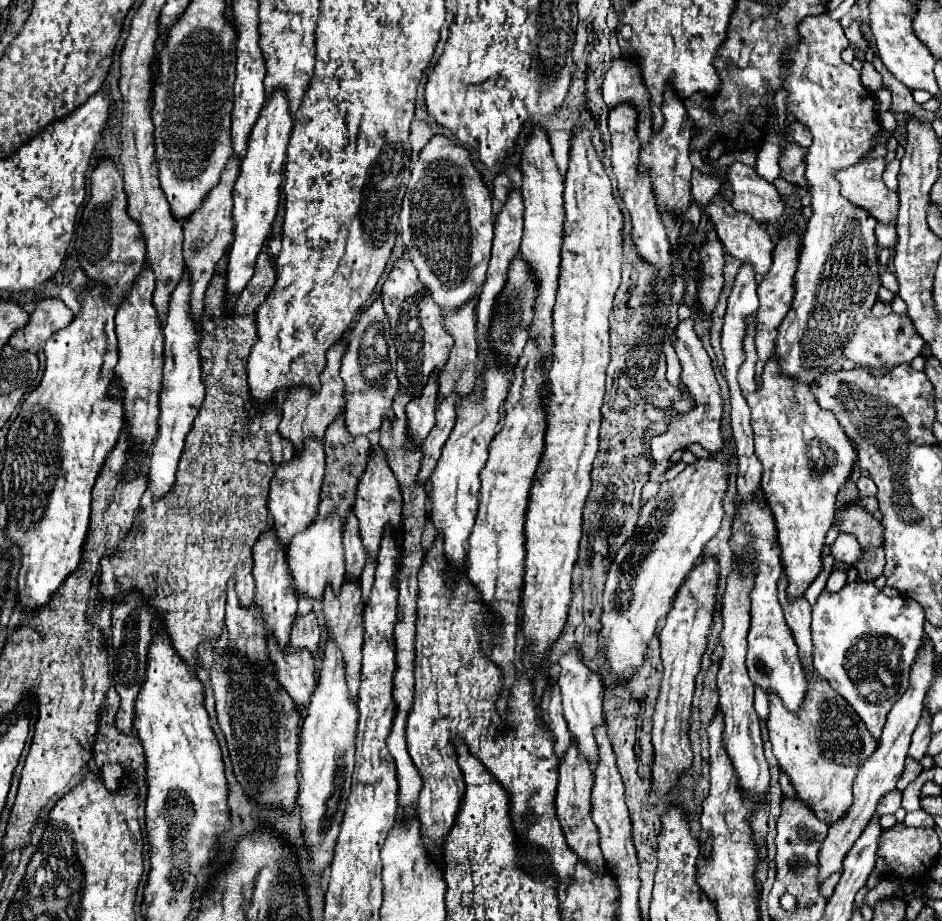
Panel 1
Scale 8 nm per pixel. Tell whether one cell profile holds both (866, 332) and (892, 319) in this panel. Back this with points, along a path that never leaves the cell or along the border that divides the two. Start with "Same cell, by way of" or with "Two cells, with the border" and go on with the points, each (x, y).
Same cell, by way of (878, 325)

